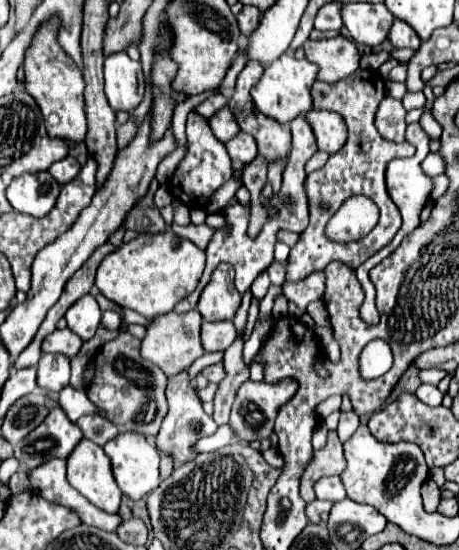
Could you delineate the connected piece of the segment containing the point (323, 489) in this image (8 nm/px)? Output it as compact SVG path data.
M323 477L315 483L317 499L329 499L329 501L341 501L345 497L345 487L339 477Z

